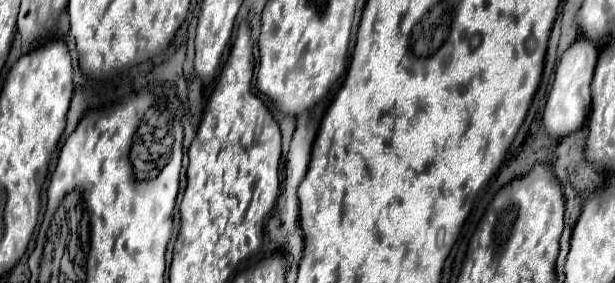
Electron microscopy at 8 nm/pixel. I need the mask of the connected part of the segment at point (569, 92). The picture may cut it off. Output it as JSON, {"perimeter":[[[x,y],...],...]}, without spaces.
{"perimeter":[[[577,38],[563,54],[563,58],[559,60],[557,72],[555,72],[555,82],[553,88],[549,92],[547,104],[545,104],[545,112],[541,118],[541,126],[545,128],[545,132],[549,136],[555,138],[563,138],[569,136],[571,132],[577,132],[589,114],[589,104],[591,104],[591,92],[589,92],[589,84],[593,78],[593,70],[599,58],[599,48],[589,42],[587,38]]]}

